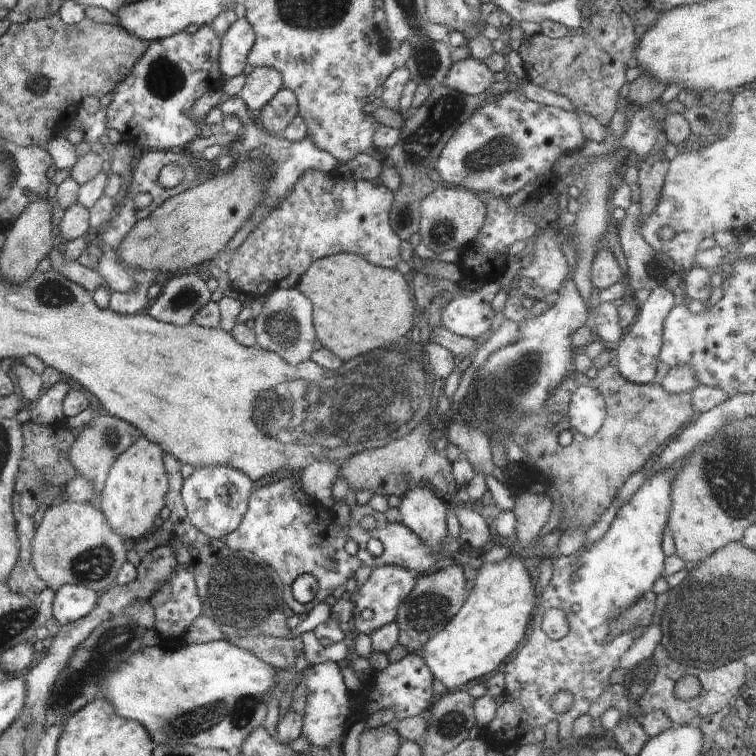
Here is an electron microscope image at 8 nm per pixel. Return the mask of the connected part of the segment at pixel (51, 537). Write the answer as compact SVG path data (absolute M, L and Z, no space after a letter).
M64 501L44 514L31 543L31 562L36 575L56 591L63 585L81 585L101 594L115 585L120 568L127 561L130 545L116 535L104 514L90 503Z

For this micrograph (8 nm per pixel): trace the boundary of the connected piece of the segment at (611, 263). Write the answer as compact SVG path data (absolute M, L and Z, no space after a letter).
M602 243L597 250L597 254L593 256L593 262L591 263L591 282L593 288L600 291L624 280L625 276L622 274L616 257Z

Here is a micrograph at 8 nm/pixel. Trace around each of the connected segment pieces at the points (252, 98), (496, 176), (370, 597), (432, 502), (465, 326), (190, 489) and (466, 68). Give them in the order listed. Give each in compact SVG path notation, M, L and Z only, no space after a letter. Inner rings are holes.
M254 67L238 97L248 109L261 110L282 88L283 79L278 70L271 67Z
M518 88L502 96L487 100L478 108L460 128L447 141L435 170L438 171L443 181L453 184L454 187L463 187L476 194L490 192L494 200L498 197L514 199L528 185L528 182L539 177L551 175L559 155L562 152L576 151L585 137L581 125L574 111L566 111L549 105L537 104L526 99L522 90Z
M383 565L372 570L370 578L366 584L357 588L353 597L353 618L352 629L358 630L359 634L369 635L382 626L391 624L396 621L398 610L402 602L412 593L415 588L415 574L404 567L397 565ZM366 609L370 610L374 616L370 620L364 620L361 612Z
M428 486L415 487L402 498L399 507L401 524L416 534L428 546L430 553L436 553L447 536L447 501L432 492Z
M498 281L488 282L480 289L474 290L470 296L456 296L444 308L441 315L441 326L453 334L478 341L484 334L488 336L495 318L495 312L491 308L491 301L501 290Z
M225 465L194 467L194 472L183 480L181 500L189 522L203 534L223 540L241 524L247 512L247 501L256 488L244 472Z
M471 57L454 63L443 84L463 94L479 97L495 82L495 74L484 65L484 61Z

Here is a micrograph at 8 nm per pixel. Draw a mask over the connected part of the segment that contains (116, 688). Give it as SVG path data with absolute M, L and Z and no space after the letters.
M227 640L205 644L189 643L171 650L160 646L142 647L108 678L105 698L123 718L137 721L154 744L196 744L200 748L224 751L241 748L253 731L263 726L270 694L277 695L277 670L256 654Z

